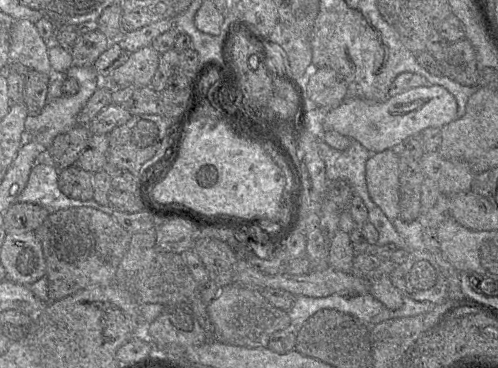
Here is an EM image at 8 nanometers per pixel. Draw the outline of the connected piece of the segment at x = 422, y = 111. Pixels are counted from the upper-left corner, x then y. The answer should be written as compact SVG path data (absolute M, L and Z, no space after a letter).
M429 84L404 90L383 101L347 97L339 105L325 110L322 134L336 131L361 143L371 154L386 149L399 149L409 136L426 128L442 128L457 119L456 98L444 87Z

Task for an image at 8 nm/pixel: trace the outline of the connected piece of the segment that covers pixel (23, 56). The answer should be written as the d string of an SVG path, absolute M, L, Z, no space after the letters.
M15 20L10 33L10 62L19 62L30 70L51 75L54 72L48 57L49 46L34 23Z

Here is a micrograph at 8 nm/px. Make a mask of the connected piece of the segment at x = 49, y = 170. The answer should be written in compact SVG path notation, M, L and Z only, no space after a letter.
M40 159L32 168L28 183L17 202L33 203L44 207L49 214L74 207L91 207L108 215L115 210L95 200L81 201L64 195L58 186L59 170L48 160Z

